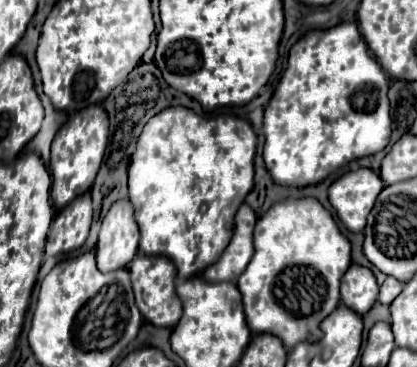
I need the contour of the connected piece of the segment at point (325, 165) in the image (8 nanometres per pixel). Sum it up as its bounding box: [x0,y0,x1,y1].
[265,22,391,186]

